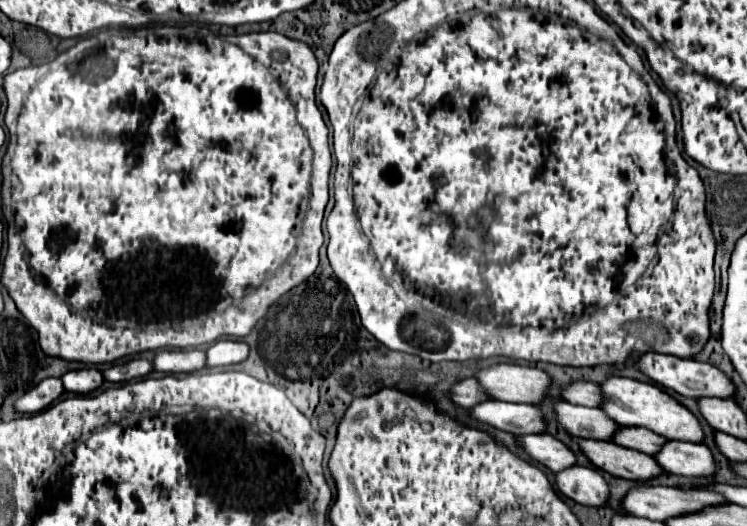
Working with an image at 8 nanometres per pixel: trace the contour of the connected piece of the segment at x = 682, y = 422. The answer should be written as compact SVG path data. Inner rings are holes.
M611 376L605 382L601 382L599 388L603 394L603 402L599 404L599 408L619 426L643 426L665 436L667 440L671 438L683 442L703 442L703 430L699 426L699 420L667 392L659 390L655 384Z

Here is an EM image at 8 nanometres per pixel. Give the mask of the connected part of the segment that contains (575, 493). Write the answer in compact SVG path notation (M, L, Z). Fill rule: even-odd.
M569 466L555 474L555 484L567 498L585 506L603 506L609 496L607 482L591 468Z

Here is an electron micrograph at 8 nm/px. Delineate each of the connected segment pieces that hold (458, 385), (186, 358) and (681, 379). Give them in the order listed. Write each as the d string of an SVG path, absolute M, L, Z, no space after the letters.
M465 378L465 380L459 380L451 386L449 390L449 398L451 402L455 402L457 406L463 406L463 408L469 408L477 402L483 402L487 400L489 396L481 390L481 386L477 384L477 380L473 378Z
M165 350L155 354L151 364L153 364L153 370L165 372L165 374L195 372L205 368L203 350Z
M645 352L637 358L637 368L649 376L653 382L671 388L687 398L699 398L699 396L723 396L731 398L731 380L723 376L723 372L711 364L697 362L693 358L679 358L669 354L657 354L657 352Z

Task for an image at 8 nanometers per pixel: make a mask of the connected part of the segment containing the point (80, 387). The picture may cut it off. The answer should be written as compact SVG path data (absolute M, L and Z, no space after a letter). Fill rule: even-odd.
M85 368L85 370L71 370L65 376L61 376L63 388L67 392L75 394L89 394L91 390L99 388L103 384L103 376L95 368Z

